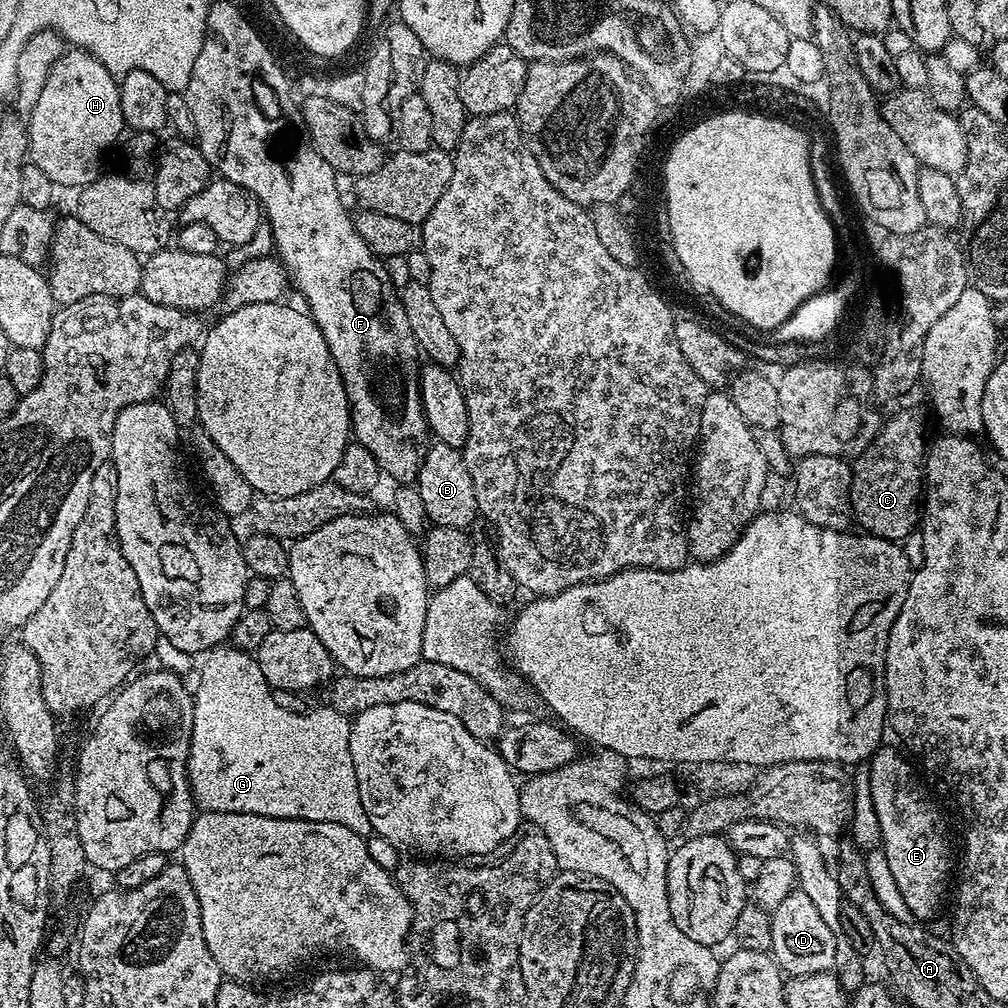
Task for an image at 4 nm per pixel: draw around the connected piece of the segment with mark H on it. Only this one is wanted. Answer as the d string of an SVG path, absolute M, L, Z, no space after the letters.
M68 50L64 55L58 57L54 62L54 66L50 70L50 78L46 78L46 86L42 86L42 94L38 98L38 103L32 107L30 115L26 120L28 130L28 151L30 153L31 163L38 166L38 170L42 170L50 177L50 182L54 182L61 189L73 188L79 190L85 188L90 182L94 182L96 177L101 175L100 159L104 156L104 151L115 142L120 136L120 131L125 131L126 125L122 118L122 106L120 105L120 86L117 77L110 75L106 70L106 66L102 66L102 62L98 62L90 53L83 50Z

